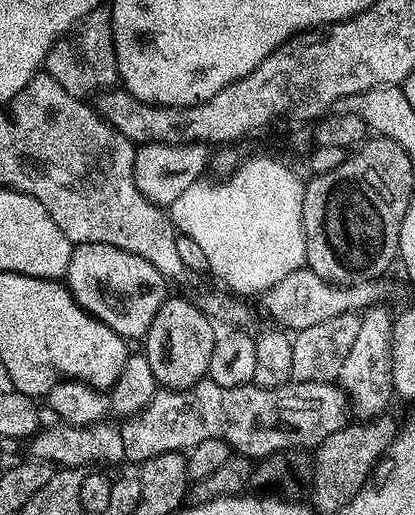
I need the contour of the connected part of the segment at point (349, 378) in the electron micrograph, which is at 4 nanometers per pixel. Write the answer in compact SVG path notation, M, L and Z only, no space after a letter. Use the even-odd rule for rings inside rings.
M381 303L363 310L360 317L358 335L350 346L338 384L344 390L345 398L350 402L350 409L357 418L375 419L389 412L388 404L394 401L392 387L392 322L393 310Z

